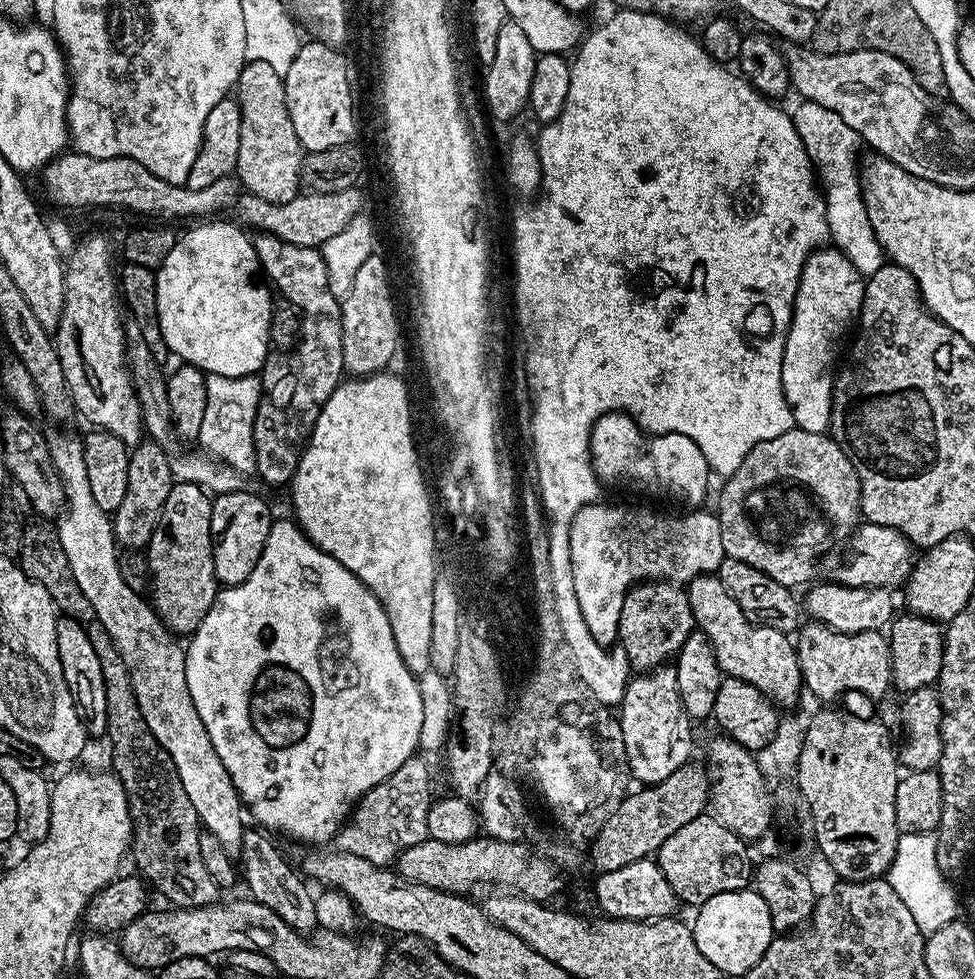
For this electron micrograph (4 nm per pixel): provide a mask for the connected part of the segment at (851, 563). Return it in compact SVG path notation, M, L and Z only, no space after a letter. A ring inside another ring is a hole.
M861 523L850 539L827 553L829 581L846 588L888 588L892 584L903 585L914 567L913 545L898 530L890 526Z

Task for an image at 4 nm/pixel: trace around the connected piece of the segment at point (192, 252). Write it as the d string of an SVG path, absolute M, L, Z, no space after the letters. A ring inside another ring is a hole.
M212 222L197 223L200 224L197 228L190 229L185 236L181 235L174 250L166 254L166 262L155 269L162 338L173 357L181 356L179 359L183 363L192 364L208 376L254 376L264 367L270 355L274 296L262 279L262 260L258 248L252 245L253 237L234 222L208 223Z

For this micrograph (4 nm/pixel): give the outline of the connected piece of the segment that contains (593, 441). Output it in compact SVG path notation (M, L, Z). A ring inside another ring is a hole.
M610 412L596 419L590 434L588 452L592 456L592 469L597 480L605 485L617 484L632 492L645 492L648 496L669 496L672 500L685 500L688 506L700 506L708 492L710 469L706 454L686 434L654 436L639 428L631 416Z

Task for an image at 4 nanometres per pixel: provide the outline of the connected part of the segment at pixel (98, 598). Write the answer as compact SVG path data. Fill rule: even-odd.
M53 435L50 458L54 458L54 466L64 483L66 511L59 517L58 531L62 550L66 550L66 562L70 562L72 583L86 594L86 602L96 612L96 621L106 630L122 662L126 662L142 718L146 718L150 734L170 754L201 825L222 842L222 850L228 856L239 857L246 812L226 766L222 766L222 758L218 758L218 750L214 750L214 742L210 742L210 734L206 734L206 726L202 726L202 718L198 718L198 710L194 710L194 698L190 698L190 686L186 686L185 645L168 631L151 603L141 593L130 590L122 579L112 516L94 502L86 479L83 439L79 435Z

